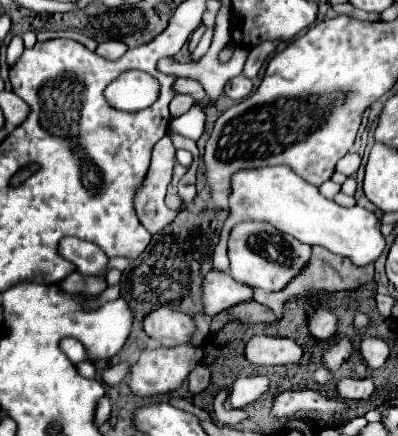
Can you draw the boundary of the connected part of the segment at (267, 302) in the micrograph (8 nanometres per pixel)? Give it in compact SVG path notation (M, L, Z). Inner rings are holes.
M313 247L313 257L309 259L309 265L305 265L305 269L301 269L299 277L293 277L293 281L289 281L289 285L277 293L265 293L257 287L251 287L253 289L253 299L269 309L275 311L277 319L281 319L283 315L283 305L285 301L293 299L293 297L301 297L309 291L343 291L343 289L357 289L359 285L365 285L373 281L373 265L369 267L353 267L353 263L345 257L339 257L339 255L333 255L329 253L327 249L323 247ZM355 269L357 269L357 275L355 275Z

